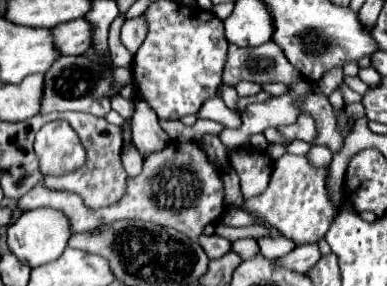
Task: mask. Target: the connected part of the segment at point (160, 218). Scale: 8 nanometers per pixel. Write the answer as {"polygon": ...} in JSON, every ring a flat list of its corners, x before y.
{"polygon":[[172,142,162,152,156,152,144,160,144,170,136,178,128,178,126,196,108,208,90,210,82,204,80,196,74,192,54,192,38,184,16,204,18,210,28,212,34,208,54,208,68,216,72,232,90,232,102,224,110,224,124,218,136,218,144,222,154,222,166,228,174,228,188,238,198,238,206,224,218,222,224,214,222,182,220,174,210,164,206,154,196,142]]}

